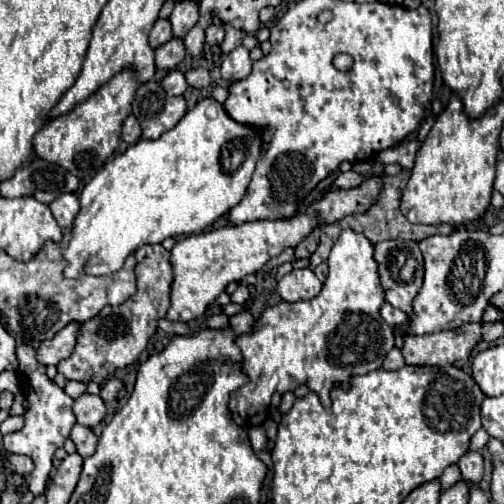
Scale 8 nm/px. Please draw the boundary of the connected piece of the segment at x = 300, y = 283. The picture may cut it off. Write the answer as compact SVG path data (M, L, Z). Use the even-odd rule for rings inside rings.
M309 268L291 270L277 284L277 292L285 302L311 300L321 292L321 288L323 288L323 284L317 280L313 270L309 270Z

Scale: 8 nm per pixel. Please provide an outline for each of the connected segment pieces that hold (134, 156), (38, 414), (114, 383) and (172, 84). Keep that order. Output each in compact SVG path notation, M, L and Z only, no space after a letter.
M211 98L201 100L173 130L165 132L157 140L141 140L135 146L129 146L123 154L107 162L91 182L85 184L83 192L79 194L81 210L71 226L71 240L63 254L63 260L67 262L63 276L111 276L123 268L129 254L145 244L161 244L169 236L177 238L203 232L219 216L227 214L235 204L241 202L251 182L259 152L261 138L253 128L231 120L219 102Z
M21 344L17 348L17 360L19 360L19 372L21 378L25 378L27 384L27 400L29 400L29 410L23 414L25 416L25 426L19 432L7 434L3 436L3 446L5 450L9 450L11 454L21 454L33 460L35 470L31 472L31 482L29 482L29 490L31 494L37 498L45 492L45 482L49 478L49 472L53 468L53 454L57 448L61 448L65 444L65 440L71 434L71 428L75 426L75 416L73 416L73 398L69 398L63 388L59 388L57 384L53 384L47 374L45 374L45 366L41 366L35 358L35 350L27 344Z
M111 378L111 380L107 380L107 382L101 386L99 396L101 396L105 402L111 402L111 400L115 400L115 398L117 398L117 392L119 392L119 388L121 388L121 386L123 386L123 382L121 382L121 380Z
M179 70L169 72L169 74L163 78L161 84L163 84L163 88L165 88L165 92L167 92L169 96L183 96L185 90L189 88L183 72L179 72Z

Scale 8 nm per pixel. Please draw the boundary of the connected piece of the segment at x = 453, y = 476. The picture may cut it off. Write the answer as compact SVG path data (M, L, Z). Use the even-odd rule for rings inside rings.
M453 464L453 466L449 466L443 474L441 474L441 478L439 478L439 482L441 482L441 492L445 492L447 488L451 488L453 484L457 484L461 480L461 474L459 474L459 468Z

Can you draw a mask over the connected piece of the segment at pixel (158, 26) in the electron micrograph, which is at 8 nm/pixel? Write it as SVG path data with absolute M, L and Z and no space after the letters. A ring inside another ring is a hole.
M157 20L155 26L153 26L151 32L149 32L149 46L155 50L155 48L159 48L161 44L169 42L171 38L173 38L173 34L171 34L171 24L169 24L169 20Z

